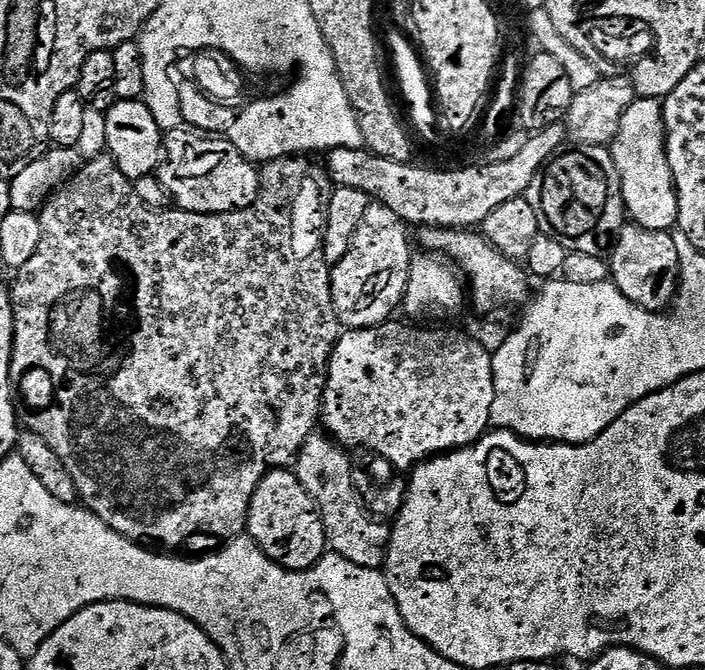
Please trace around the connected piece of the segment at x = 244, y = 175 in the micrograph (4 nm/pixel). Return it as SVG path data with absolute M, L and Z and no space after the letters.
M177 126L167 133L162 140L162 159L158 169L158 177L160 176L160 184L166 191L172 195L172 200L177 209L182 212L235 212L237 208L249 208L260 193L260 174L257 165L251 160L247 160L238 149L228 140L221 138L216 134L205 134L200 130L193 130L188 126Z

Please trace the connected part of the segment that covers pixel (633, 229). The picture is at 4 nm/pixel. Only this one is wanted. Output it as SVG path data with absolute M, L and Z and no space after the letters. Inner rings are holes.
M631 222L625 223L610 253L611 283L622 290L630 302L651 312L663 313L678 295L679 279L680 255L675 235L672 232L646 230Z

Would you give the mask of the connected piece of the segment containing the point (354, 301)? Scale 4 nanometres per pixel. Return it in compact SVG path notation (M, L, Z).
M369 203L362 222L358 222L350 250L330 268L334 310L345 329L376 328L397 315L404 303L414 255L414 249L408 245L408 232L409 225L390 206Z

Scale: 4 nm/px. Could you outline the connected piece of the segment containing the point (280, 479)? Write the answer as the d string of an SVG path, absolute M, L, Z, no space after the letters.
M275 468L273 472L268 472L266 478L262 478L258 490L254 490L246 532L271 560L292 572L305 572L313 568L326 555L328 548L316 503L310 494L306 494L295 471L287 468Z

